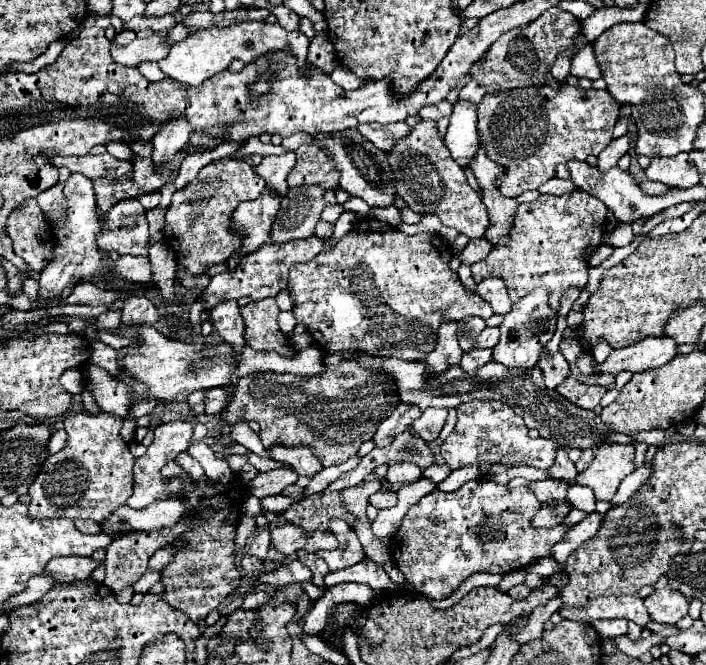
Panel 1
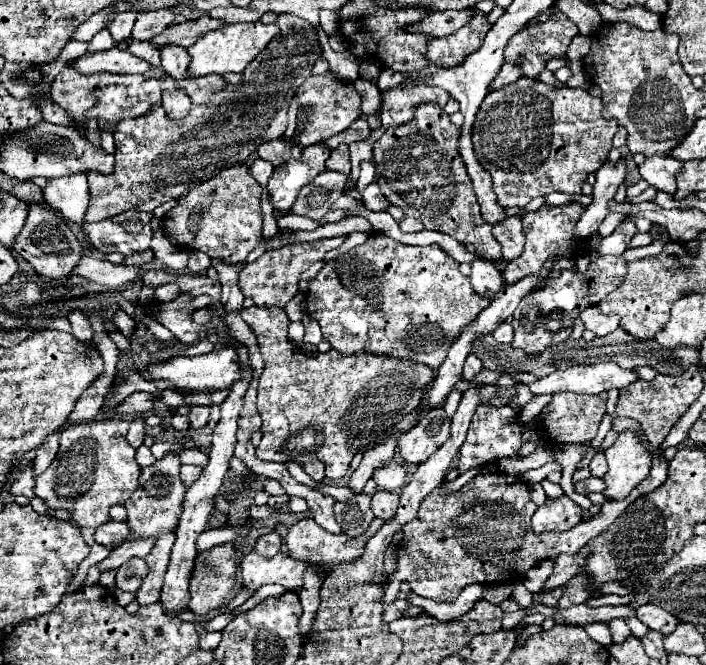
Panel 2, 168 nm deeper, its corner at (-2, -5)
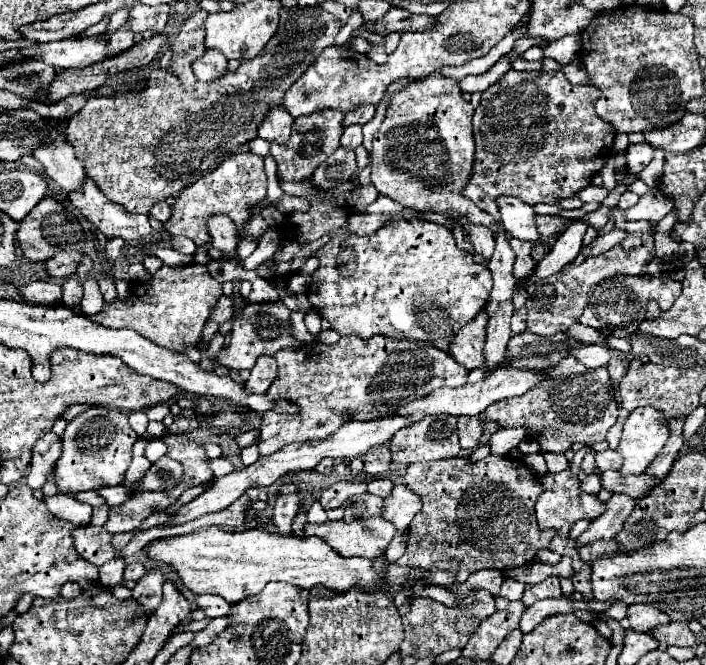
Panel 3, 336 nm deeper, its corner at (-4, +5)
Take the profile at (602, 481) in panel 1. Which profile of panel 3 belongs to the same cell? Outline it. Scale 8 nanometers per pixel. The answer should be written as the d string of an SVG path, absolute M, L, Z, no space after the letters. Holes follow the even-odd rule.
M635 409L623 427L621 445L617 449L623 457L623 467L619 471L625 475L645 473L667 443L667 437L669 423L663 421L663 413L659 413L659 409Z

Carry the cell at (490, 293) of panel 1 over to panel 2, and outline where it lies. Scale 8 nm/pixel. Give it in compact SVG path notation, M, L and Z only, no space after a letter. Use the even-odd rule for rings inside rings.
M475 255L475 261L471 265L471 285L473 289L487 299L493 299L493 295L497 295L497 291L501 291L503 287L503 277L499 273L499 269L495 269L495 265L481 261L479 255Z

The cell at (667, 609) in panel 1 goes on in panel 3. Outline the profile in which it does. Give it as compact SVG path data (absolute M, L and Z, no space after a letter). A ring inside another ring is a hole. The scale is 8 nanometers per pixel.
M641 603L629 605L627 619L631 623L631 629L639 631L639 633L649 633L657 625L669 623L669 617L663 611L655 609L653 605L641 605Z

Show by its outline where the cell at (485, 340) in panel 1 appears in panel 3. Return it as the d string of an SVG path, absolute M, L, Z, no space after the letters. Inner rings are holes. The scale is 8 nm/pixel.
M521 307L511 317L511 331L513 333L523 333L525 329L527 329L527 309Z

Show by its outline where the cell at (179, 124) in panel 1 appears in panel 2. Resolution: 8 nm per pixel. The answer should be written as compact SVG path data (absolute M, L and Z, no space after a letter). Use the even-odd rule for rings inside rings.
M163 73L161 79L163 79L163 109L165 109L167 117L173 121L183 119L191 107L189 97L185 95L185 91L175 87L175 81L167 73Z

